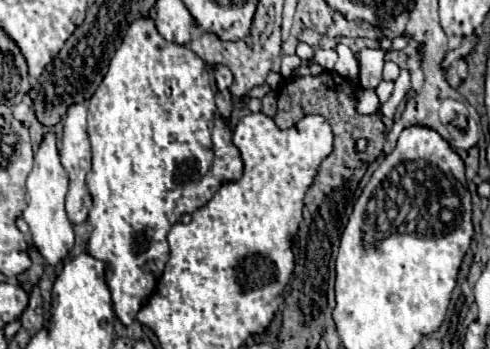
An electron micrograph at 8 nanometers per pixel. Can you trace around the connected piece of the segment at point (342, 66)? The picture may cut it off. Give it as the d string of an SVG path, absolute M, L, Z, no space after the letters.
M339 44L335 52L339 54L339 60L337 60L337 64L335 64L335 72L337 72L337 74L341 74L341 76L345 76L345 78L347 78L347 74L359 74L359 64L357 64L353 52L351 52L347 46Z

